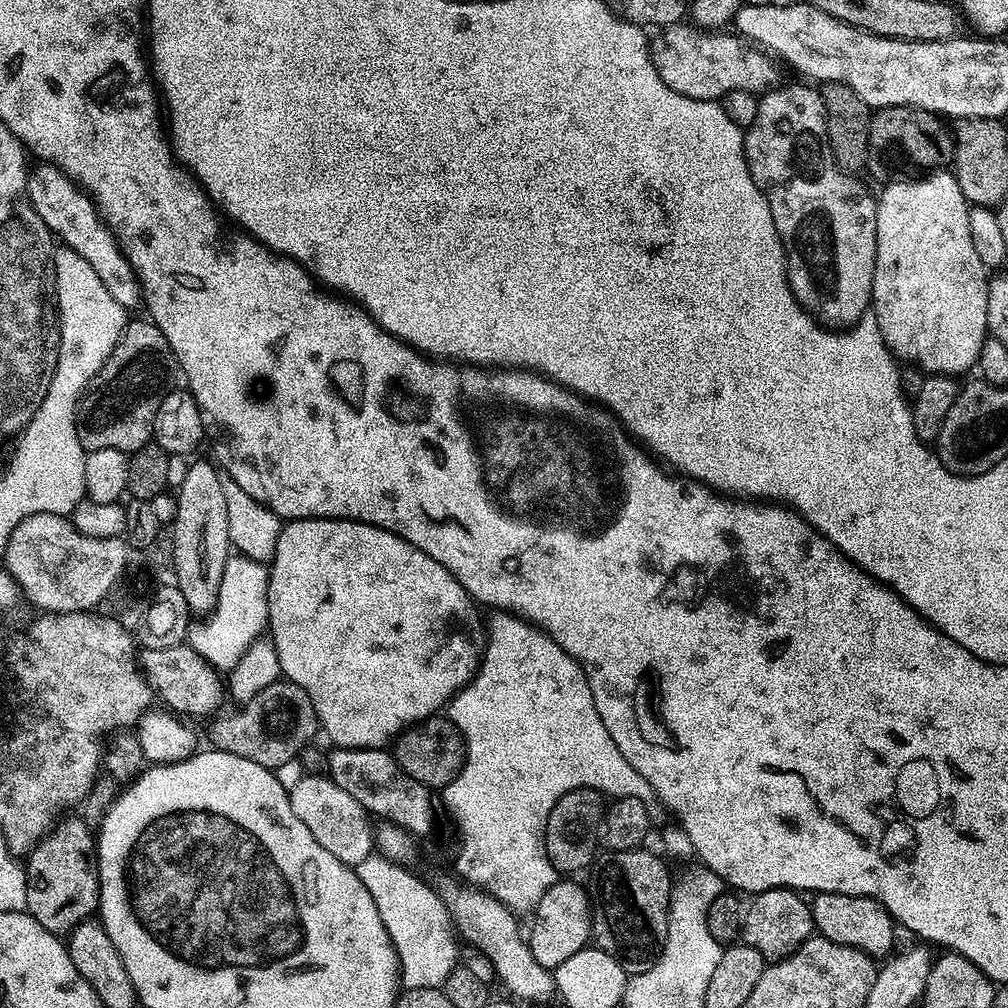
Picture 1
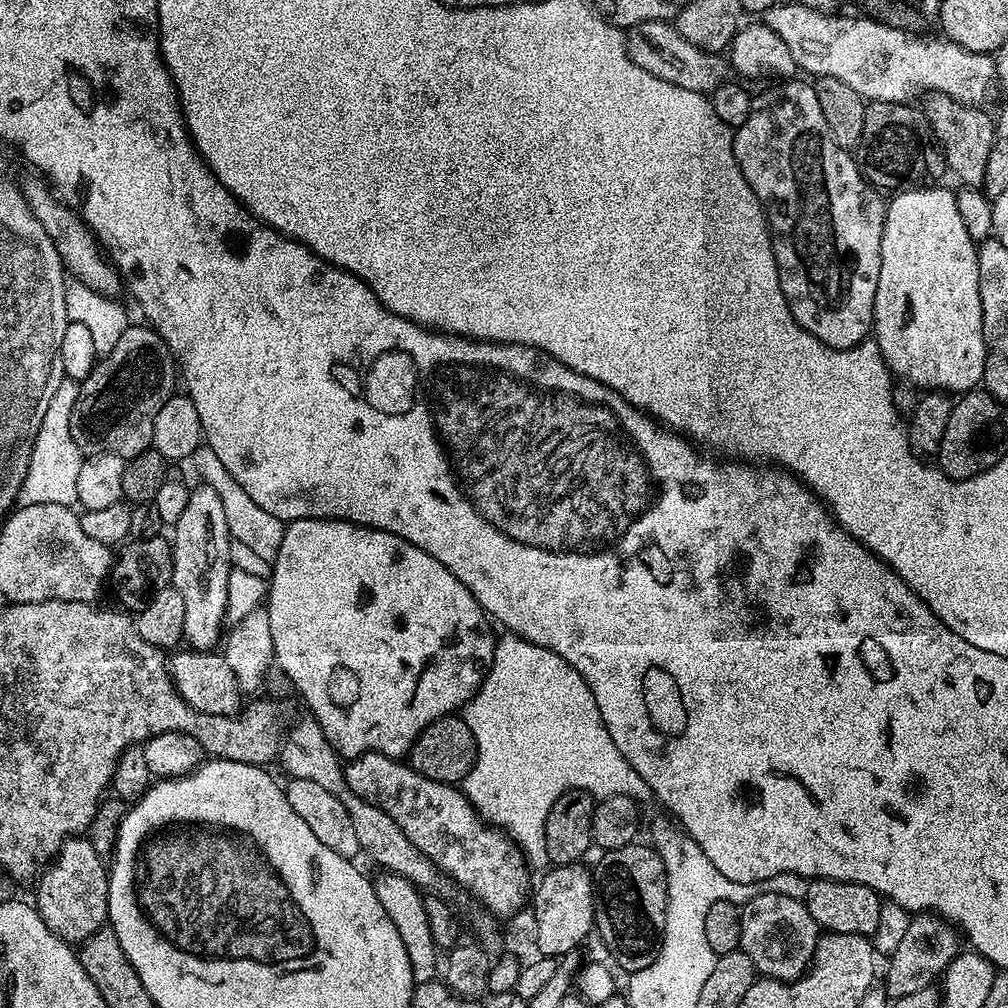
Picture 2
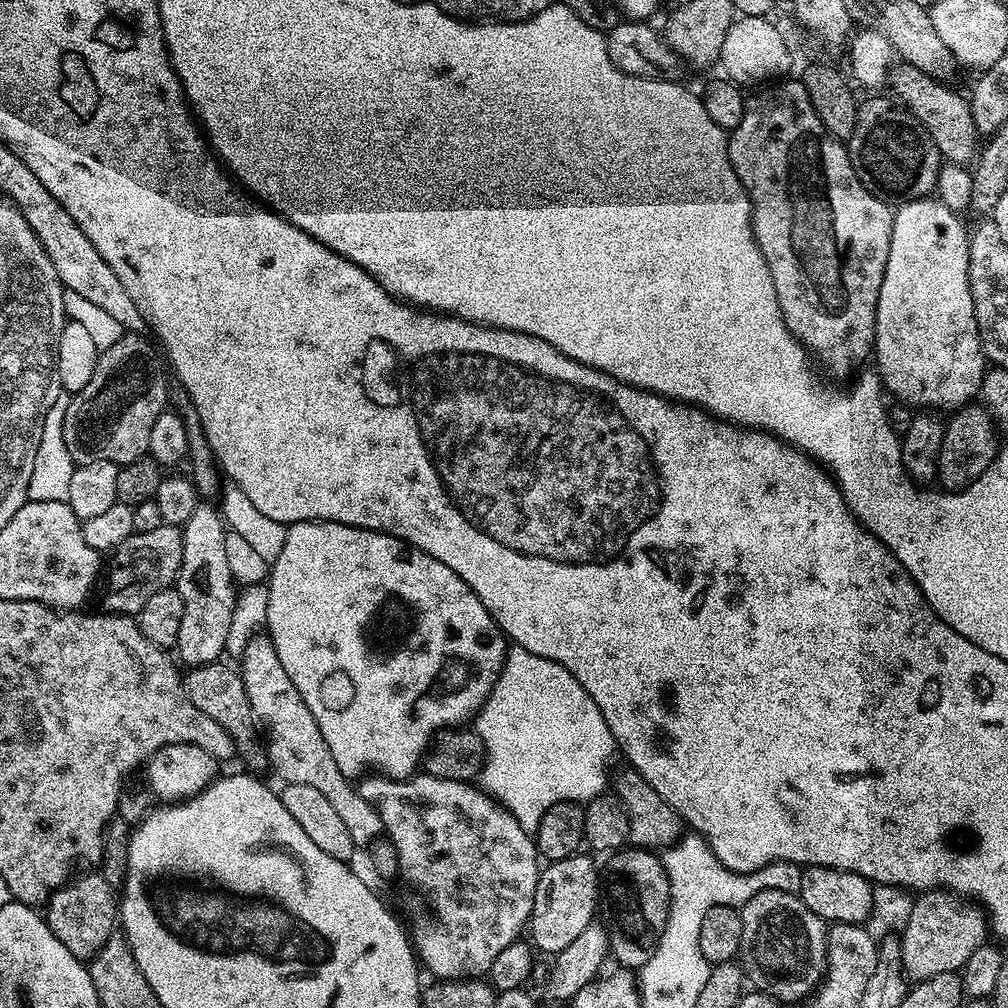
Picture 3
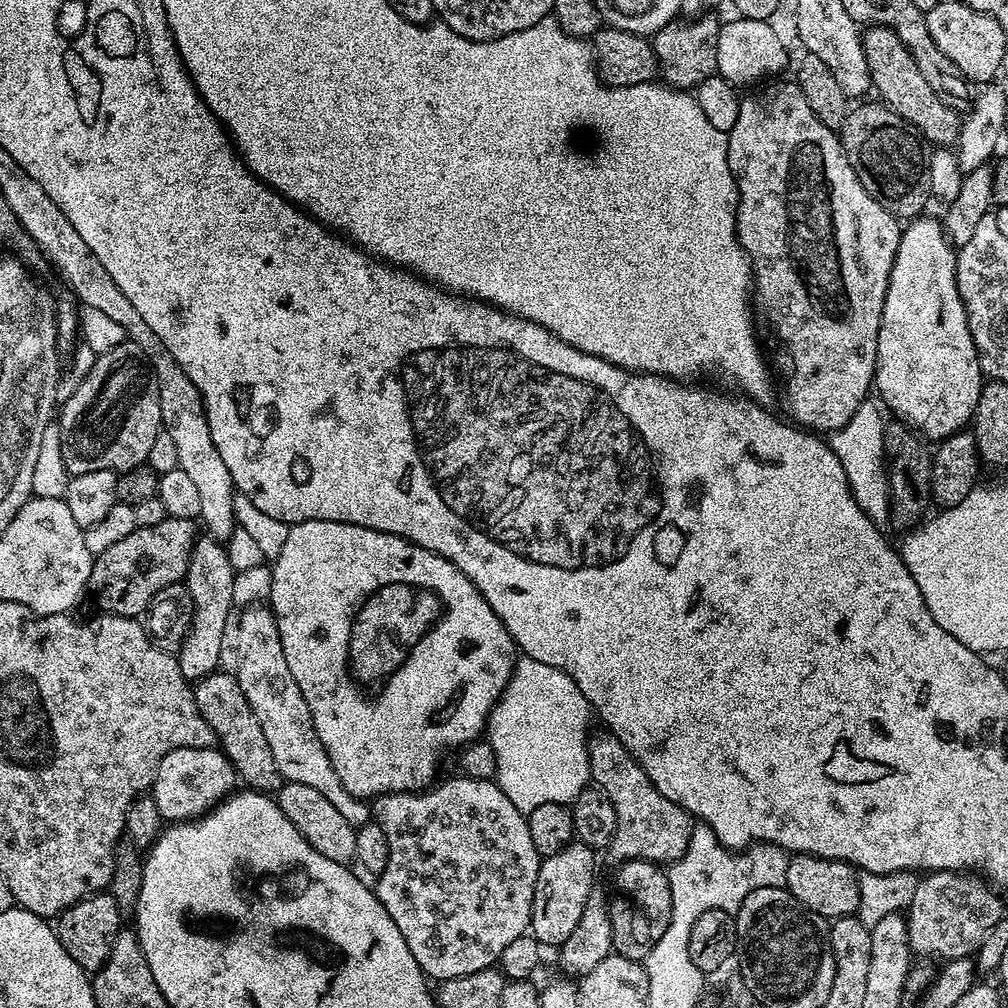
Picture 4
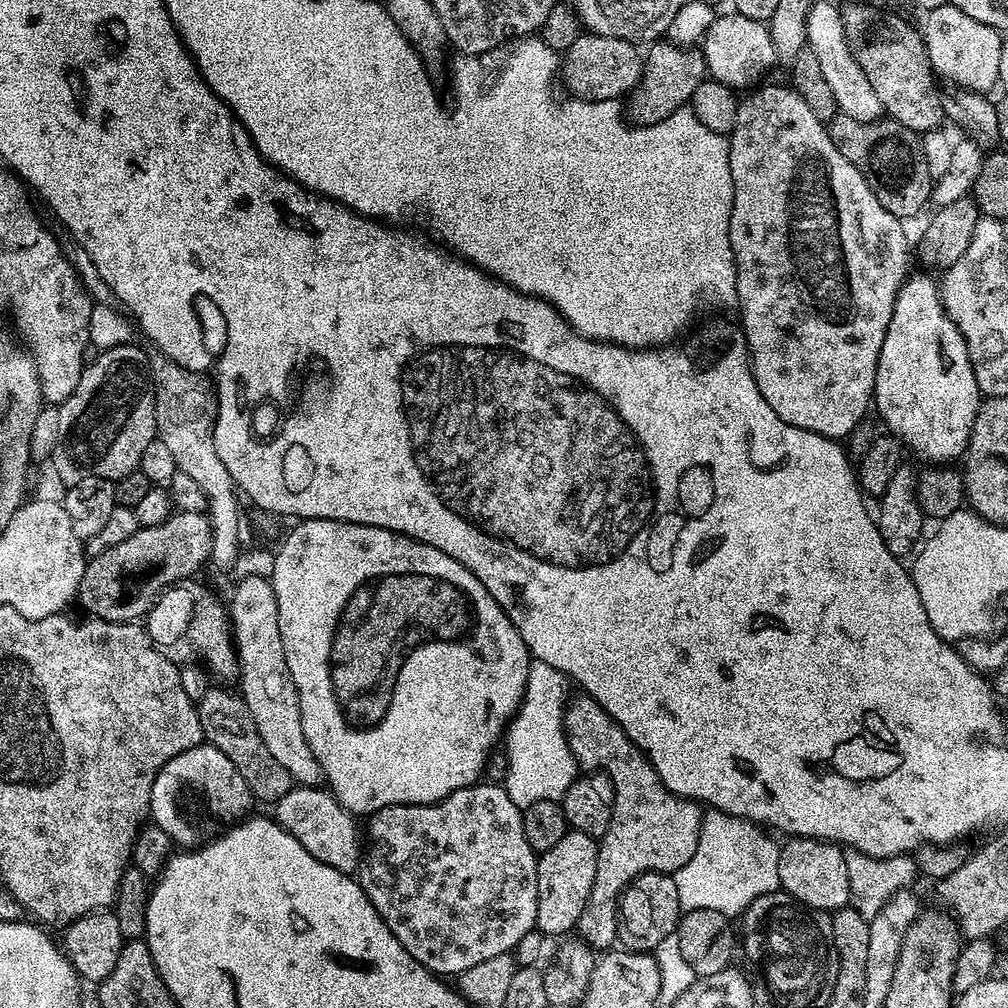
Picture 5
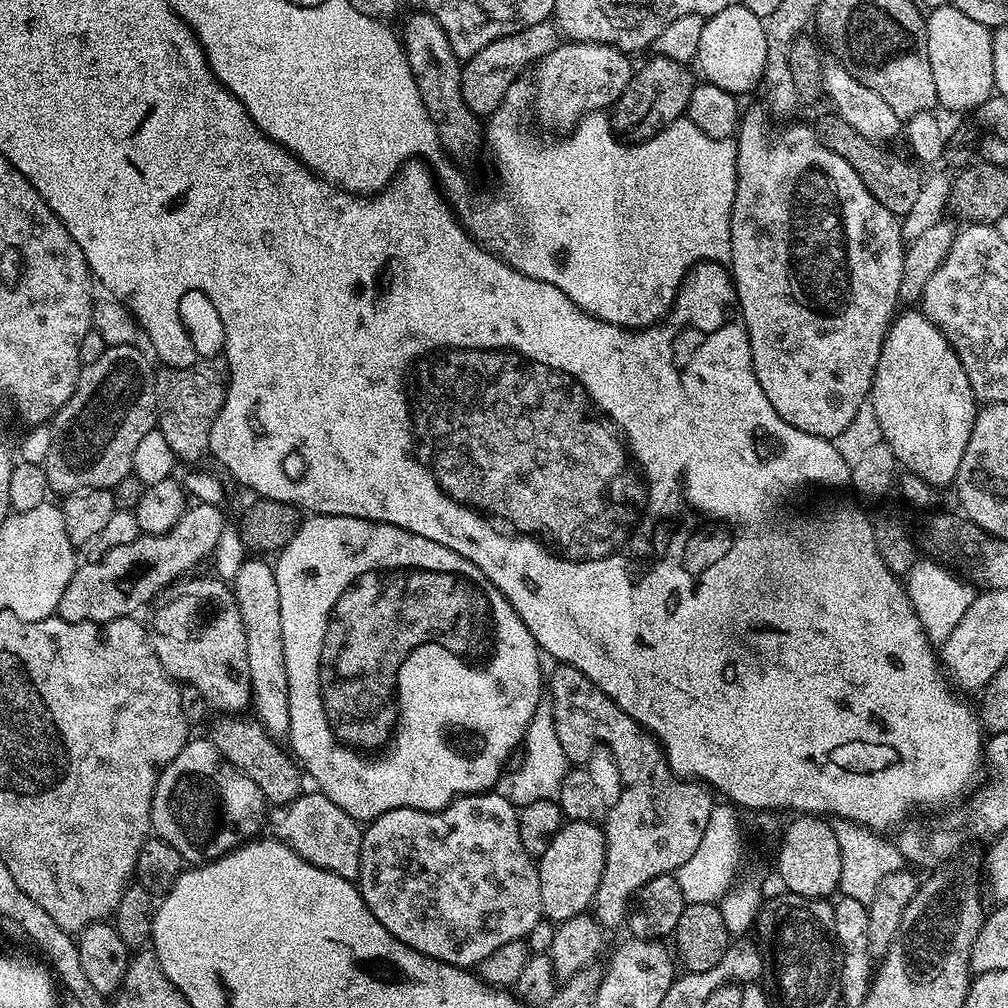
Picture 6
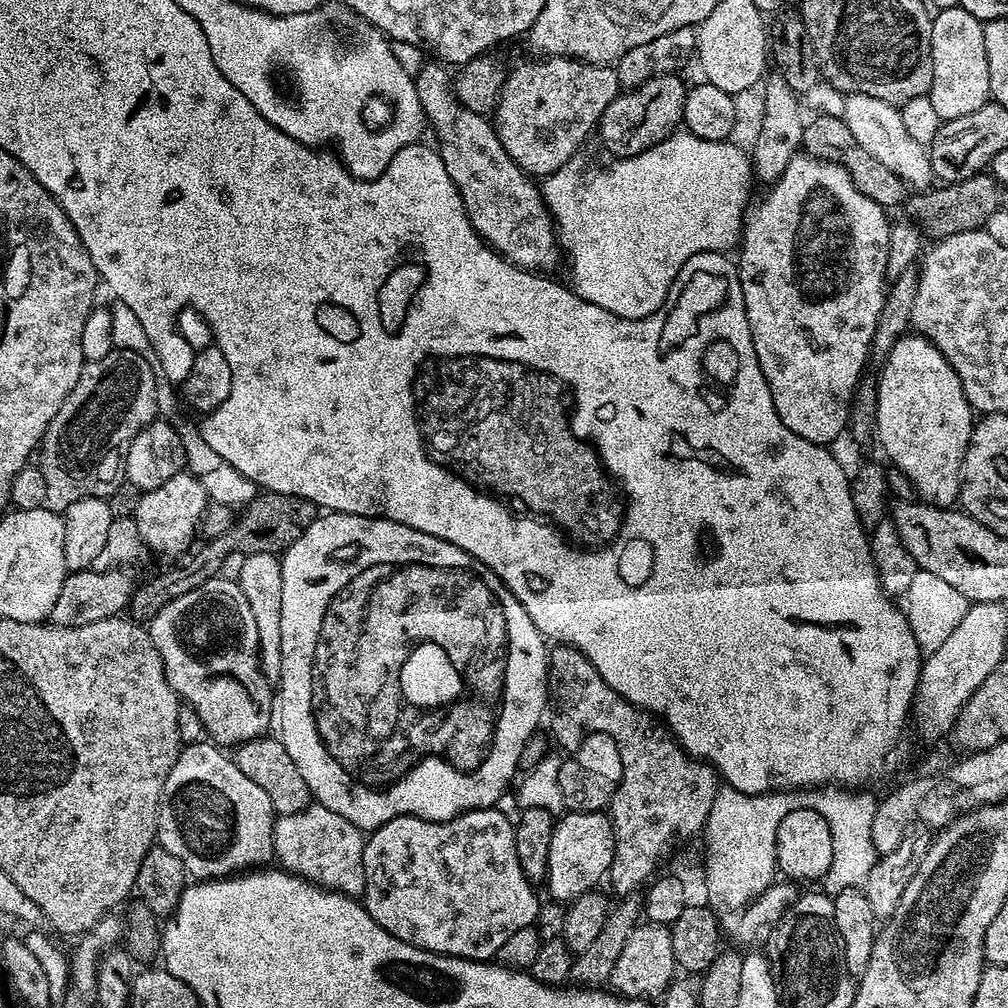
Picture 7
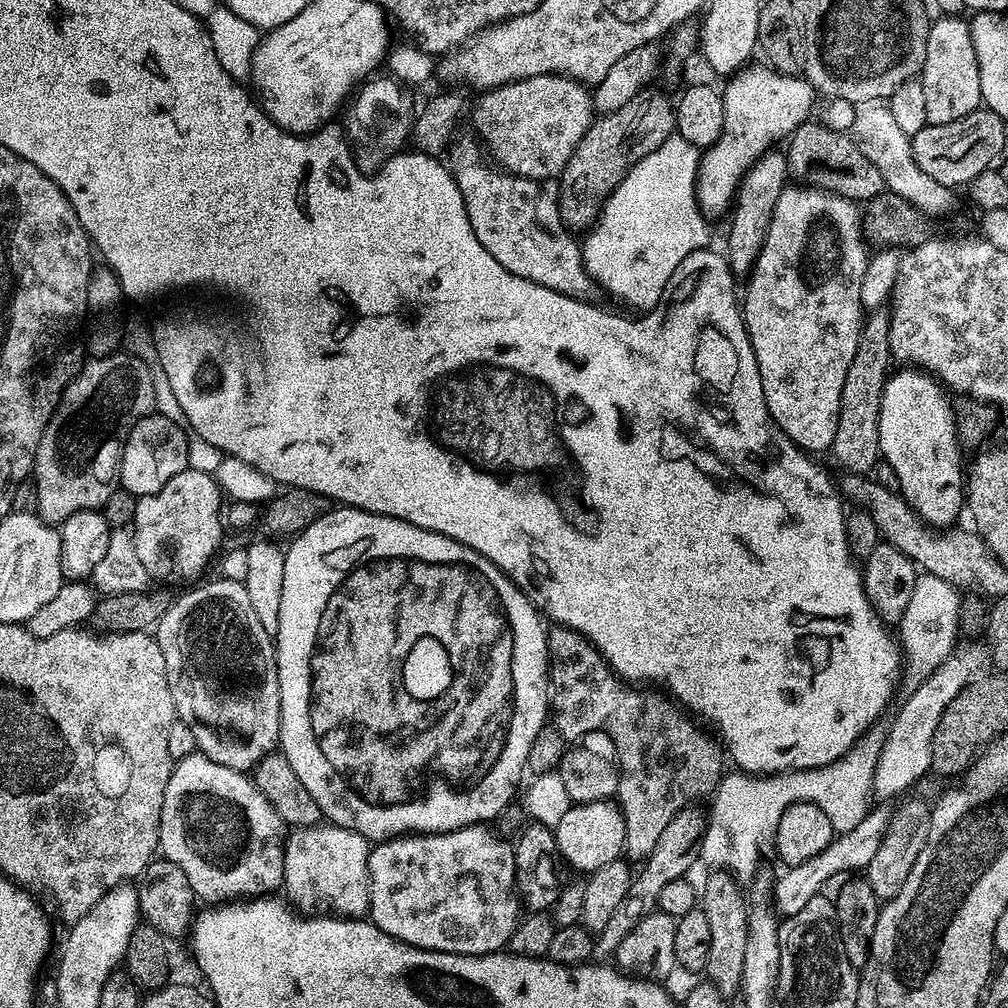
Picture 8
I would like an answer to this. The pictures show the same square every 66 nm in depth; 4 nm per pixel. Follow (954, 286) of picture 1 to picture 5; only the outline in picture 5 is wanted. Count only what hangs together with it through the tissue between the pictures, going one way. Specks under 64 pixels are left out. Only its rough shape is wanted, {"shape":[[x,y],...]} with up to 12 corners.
{"shape":[[909,275],[874,408],[929,465],[965,455],[981,399],[937,281]]}

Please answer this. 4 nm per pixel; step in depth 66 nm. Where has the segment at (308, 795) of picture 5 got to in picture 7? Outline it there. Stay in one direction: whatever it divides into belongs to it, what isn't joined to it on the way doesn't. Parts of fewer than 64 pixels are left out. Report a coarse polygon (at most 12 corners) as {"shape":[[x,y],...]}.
{"shape":[[315,802],[277,815],[287,871],[353,898],[365,833]]}

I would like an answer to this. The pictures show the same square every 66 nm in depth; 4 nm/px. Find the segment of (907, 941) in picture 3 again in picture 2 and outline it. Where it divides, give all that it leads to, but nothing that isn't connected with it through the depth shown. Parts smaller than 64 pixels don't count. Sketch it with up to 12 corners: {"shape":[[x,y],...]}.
{"shape":[[913,915],[886,960],[889,997],[943,977],[961,951],[939,915]]}

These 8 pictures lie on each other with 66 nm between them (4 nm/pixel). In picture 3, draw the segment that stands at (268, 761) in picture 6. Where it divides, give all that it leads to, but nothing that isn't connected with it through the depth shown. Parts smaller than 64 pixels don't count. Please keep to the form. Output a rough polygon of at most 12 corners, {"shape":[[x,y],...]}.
{"shape":[[217,662],[183,677],[190,702],[231,734],[239,759],[269,763],[239,671]]}

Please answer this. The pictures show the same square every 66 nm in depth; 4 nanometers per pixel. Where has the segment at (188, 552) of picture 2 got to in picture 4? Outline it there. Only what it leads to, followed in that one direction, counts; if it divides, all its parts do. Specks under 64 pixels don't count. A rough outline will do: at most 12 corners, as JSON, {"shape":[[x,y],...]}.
{"shape":[[197,539],[184,579],[193,610],[176,657],[195,684],[217,671],[230,610],[225,547]]}

